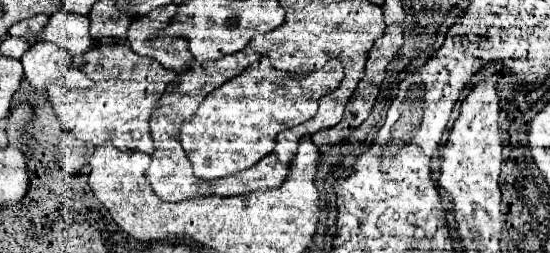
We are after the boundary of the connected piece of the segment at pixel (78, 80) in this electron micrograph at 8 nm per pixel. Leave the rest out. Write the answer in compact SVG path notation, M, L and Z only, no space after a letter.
M50 42L34 44L20 62L30 86L44 96L54 80L64 80L68 88L88 88L94 84L80 68L74 66L72 58L64 50Z

